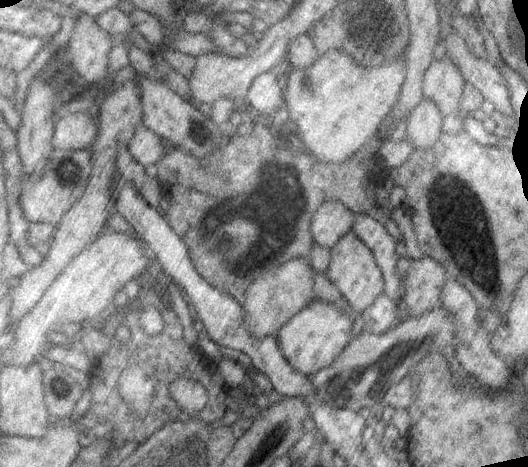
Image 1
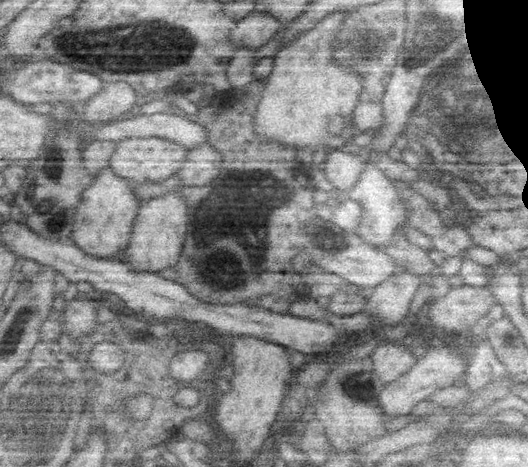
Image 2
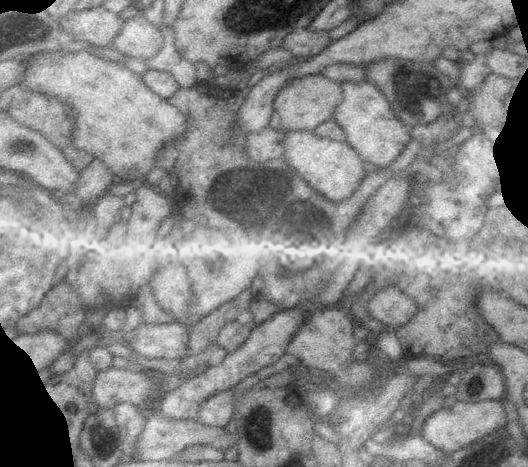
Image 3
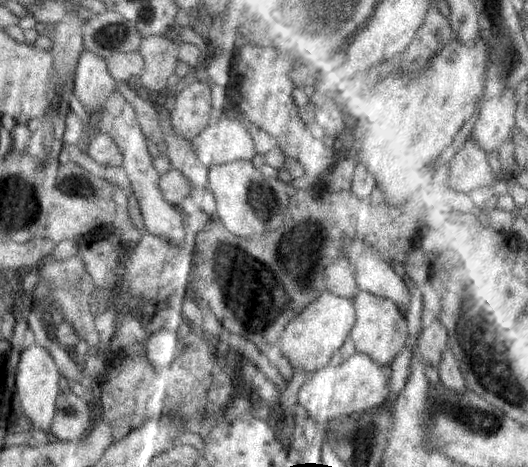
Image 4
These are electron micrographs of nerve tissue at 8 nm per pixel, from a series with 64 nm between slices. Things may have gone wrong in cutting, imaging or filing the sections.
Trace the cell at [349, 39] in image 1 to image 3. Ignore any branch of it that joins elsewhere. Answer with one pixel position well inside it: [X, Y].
[50, 117]

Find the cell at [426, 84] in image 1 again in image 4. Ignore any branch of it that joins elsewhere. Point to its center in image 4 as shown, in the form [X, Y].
[496, 122]

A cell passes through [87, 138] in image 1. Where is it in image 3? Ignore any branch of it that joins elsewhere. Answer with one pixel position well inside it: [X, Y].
[218, 409]

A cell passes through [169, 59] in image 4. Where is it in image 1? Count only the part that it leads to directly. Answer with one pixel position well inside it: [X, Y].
[89, 48]

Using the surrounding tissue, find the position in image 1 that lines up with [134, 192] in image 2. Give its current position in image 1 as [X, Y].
[330, 295]

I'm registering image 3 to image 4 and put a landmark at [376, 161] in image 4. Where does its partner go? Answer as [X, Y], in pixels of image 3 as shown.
[141, 149]

